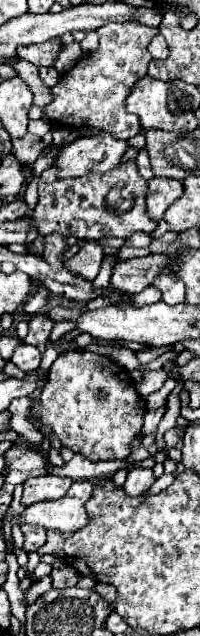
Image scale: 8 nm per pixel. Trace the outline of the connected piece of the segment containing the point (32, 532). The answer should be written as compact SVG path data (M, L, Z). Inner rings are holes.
M21 525L21 531L25 535L25 545L23 549L29 551L37 551L43 543L45 543L45 529L43 527L33 527L33 525Z

